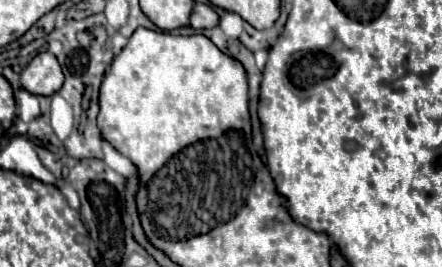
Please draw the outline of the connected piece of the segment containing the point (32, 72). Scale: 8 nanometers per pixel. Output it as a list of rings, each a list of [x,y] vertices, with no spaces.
[[[39,53],[23,71],[21,85],[33,95],[53,95],[63,85],[63,73],[51,53]]]

